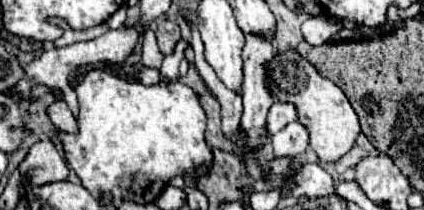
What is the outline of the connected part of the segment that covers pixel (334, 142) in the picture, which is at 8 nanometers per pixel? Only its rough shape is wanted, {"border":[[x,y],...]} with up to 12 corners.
{"border":[[296,50],[266,68],[298,104],[320,162],[350,152],[360,122],[346,94]]}

